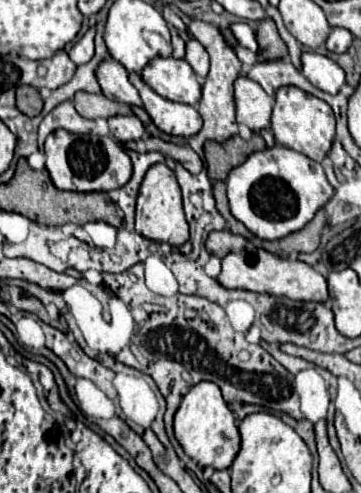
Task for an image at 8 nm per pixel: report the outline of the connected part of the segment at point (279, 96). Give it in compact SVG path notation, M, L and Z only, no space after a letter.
M296 86L278 88L274 94L274 100L276 102L272 108L272 132L274 132L276 142L302 152L304 156L308 156L316 162L322 162L326 158L326 154L332 146L332 138L334 138L332 108L324 100L320 100Z

